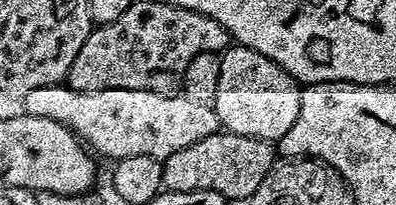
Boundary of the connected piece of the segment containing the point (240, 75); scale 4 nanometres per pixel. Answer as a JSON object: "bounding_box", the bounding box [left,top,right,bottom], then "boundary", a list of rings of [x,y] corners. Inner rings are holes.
{"bounding_box":[212,45,300,141],"boundary":[[[230,45],[226,52],[221,52],[212,106],[223,132],[267,141],[282,140],[296,119],[300,95],[298,80],[256,49]]]}

